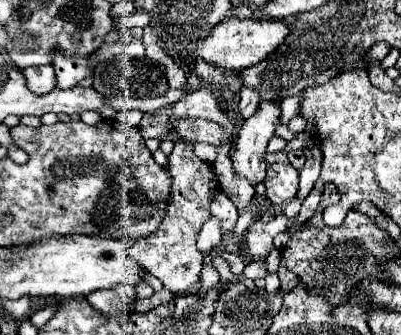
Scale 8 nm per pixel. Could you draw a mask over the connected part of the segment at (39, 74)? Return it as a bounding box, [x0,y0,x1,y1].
[23,65,55,95]

